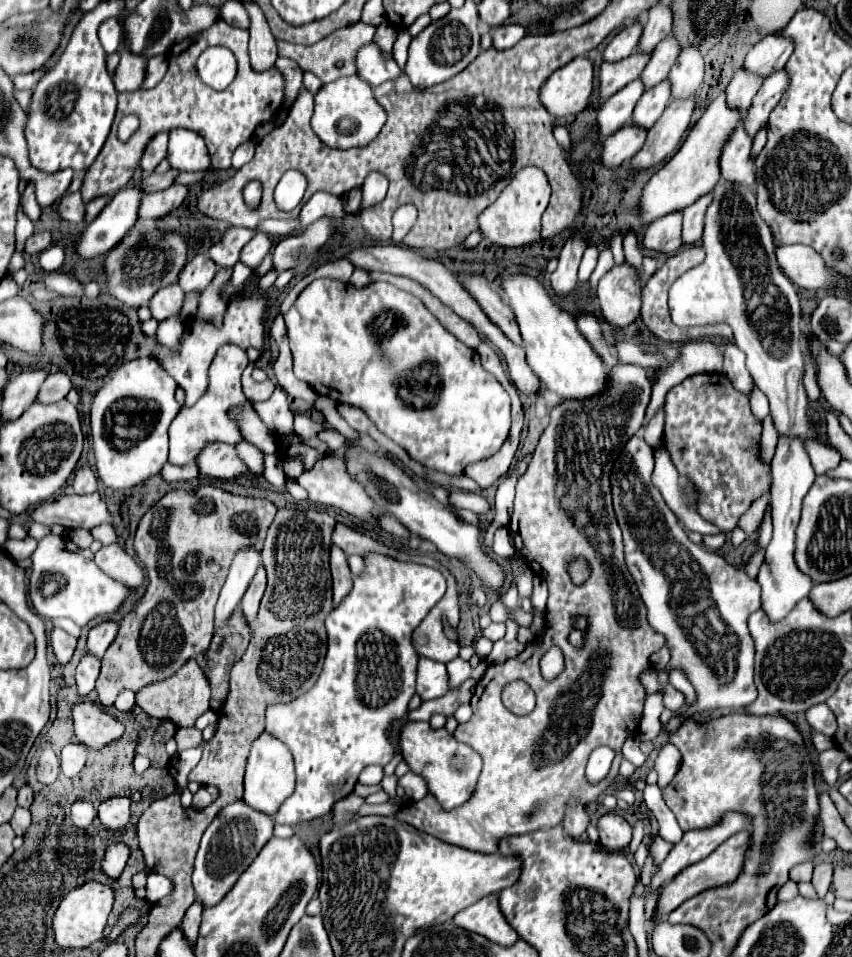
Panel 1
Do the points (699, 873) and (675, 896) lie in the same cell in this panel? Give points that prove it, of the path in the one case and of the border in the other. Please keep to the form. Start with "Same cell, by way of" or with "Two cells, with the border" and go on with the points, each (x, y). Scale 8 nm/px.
Same cell, by way of (685, 881)

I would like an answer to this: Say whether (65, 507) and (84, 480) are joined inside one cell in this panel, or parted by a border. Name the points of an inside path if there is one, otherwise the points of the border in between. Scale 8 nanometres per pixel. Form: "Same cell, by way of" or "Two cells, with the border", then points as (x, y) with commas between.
Two cells, with the border (71, 492), (77, 495), (90, 495), (95, 494), (97, 491), (100, 491)

